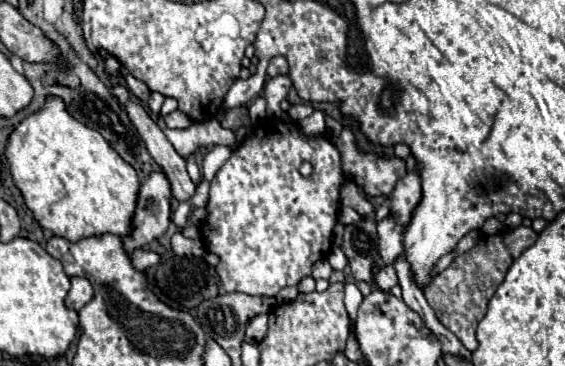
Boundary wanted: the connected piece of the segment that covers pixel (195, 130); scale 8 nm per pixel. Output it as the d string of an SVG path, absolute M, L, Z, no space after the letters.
M161 114L157 116L156 123L167 136L167 140L173 144L177 154L183 156L183 158L189 156L191 152L195 152L201 146L215 146L215 144L231 146L231 144L237 144L235 134L231 130L223 128L215 118L205 120L205 122L193 122L185 130L167 128Z

